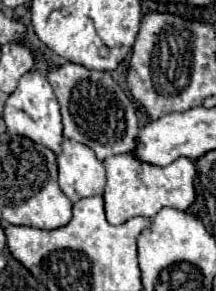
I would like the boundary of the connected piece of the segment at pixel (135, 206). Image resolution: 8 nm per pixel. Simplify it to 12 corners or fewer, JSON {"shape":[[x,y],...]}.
{"shape":[[131,153],[105,161],[111,225],[187,211],[195,201],[191,159],[167,167]]}

